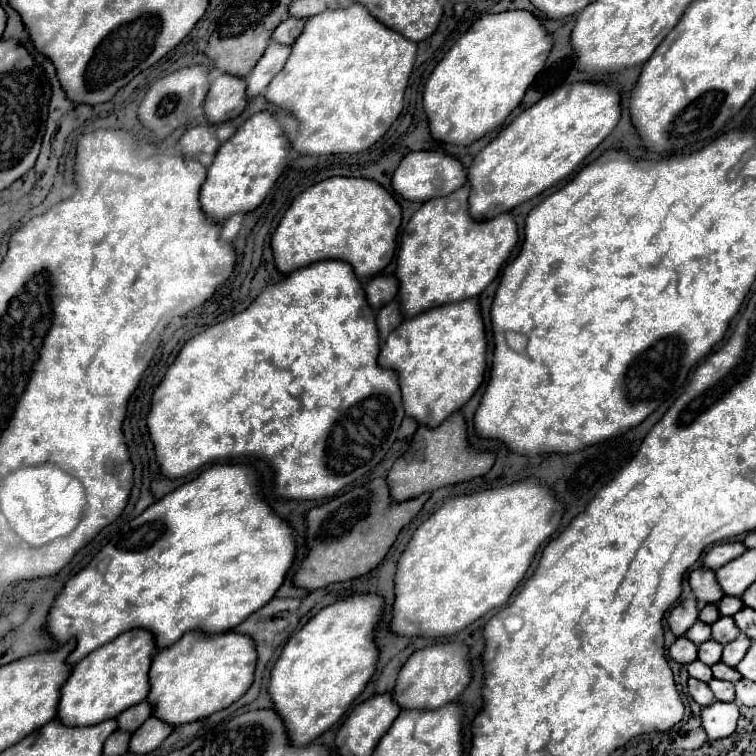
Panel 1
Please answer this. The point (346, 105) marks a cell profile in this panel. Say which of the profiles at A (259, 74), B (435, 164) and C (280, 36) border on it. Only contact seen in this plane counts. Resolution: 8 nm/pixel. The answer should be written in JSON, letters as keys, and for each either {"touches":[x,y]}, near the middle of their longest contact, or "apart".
{"A":{"touches":[279,70]},"B":"apart","C":{"touches":[300,33]}}

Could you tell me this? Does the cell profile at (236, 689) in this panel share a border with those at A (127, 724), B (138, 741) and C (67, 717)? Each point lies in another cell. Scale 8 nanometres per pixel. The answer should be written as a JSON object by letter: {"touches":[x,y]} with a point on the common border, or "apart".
{"A":{"touches":[151,706]},"B":{"touches":[163,720]},"C":{"touches":[149,672]}}

